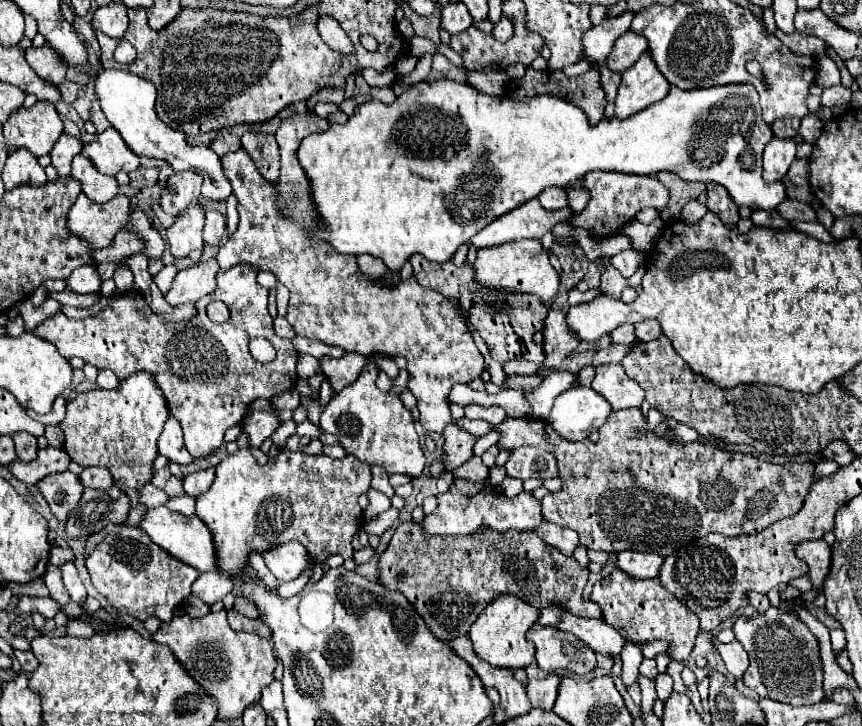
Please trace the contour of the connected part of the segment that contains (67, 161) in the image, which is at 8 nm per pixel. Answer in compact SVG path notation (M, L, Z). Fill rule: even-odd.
M63 134L55 142L55 146L49 152L49 156L51 156L51 164L57 168L57 172L59 172L61 178L71 176L71 160L73 160L75 154L81 152L81 148L83 148L81 140L75 138L75 136L67 136L67 134Z

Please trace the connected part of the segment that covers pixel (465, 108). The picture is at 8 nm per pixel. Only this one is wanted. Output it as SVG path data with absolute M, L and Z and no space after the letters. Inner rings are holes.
M437 80L437 82L419 82L413 84L407 92L395 98L393 104L383 104L379 100L369 100L365 104L359 104L355 108L355 114L345 124L331 124L325 132L309 134L301 146L299 146L299 162L305 168L307 176L311 176L313 184L313 200L317 204L317 212L321 214L321 220L327 224L327 230L321 232L321 238L333 244L333 248L341 254L371 254L381 258L391 272L401 270L403 262L411 258L415 252L423 254L431 262L447 262L453 258L455 250L461 244L469 244L469 240L487 224L503 216L505 212L511 212L513 208L537 198L545 188L549 186L561 186L571 188L579 184L587 172L593 170L613 170L613 172L625 172L625 174L657 174L661 170L675 172L683 180L689 182L717 182L725 186L735 200L737 206L749 206L757 210L775 210L783 200L787 200L787 186L785 182L765 182L763 180L763 166L761 166L761 154L765 144L773 138L771 128L761 118L761 106L759 106L759 94L751 84L729 84L721 88L697 88L697 90L679 90L671 88L671 92L665 96L665 100L659 100L657 104L619 120L603 118L599 124L591 124L589 118L581 108L571 104L569 100L557 98L557 96L531 96L525 100L515 100L507 96L489 96L469 84L461 84L455 80Z

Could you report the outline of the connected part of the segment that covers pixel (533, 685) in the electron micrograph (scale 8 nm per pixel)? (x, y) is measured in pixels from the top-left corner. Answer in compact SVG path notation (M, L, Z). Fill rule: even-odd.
M547 674L545 678L529 680L527 696L529 696L533 708L551 710L555 700L557 700L557 694L559 694L559 684L561 684L559 674Z

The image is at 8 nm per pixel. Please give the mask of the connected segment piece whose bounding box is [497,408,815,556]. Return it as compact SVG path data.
M627 408L627 410L615 410L613 416L609 416L609 424L605 424L605 428L601 428L601 438L599 442L591 442L589 438L581 440L581 442L569 442L561 436L557 436L557 432L553 432L553 428L549 428L547 422L543 420L533 420L533 418L507 418L503 424L499 424L499 432L501 432L501 440L499 446L501 448L521 448L521 446L539 446L545 448L547 452L551 452L557 462L559 462L559 478L563 480L563 488L559 492L551 492L547 494L541 504L543 504L543 516L547 522L553 524L561 524L565 528L573 528L579 532L579 542L587 548L587 550L603 550L603 552L623 552L623 550L637 550L637 552L655 552L659 556L669 556L677 550L677 546L683 546L687 542L691 542L691 538L703 538L709 532L719 532L723 536L741 536L741 534L757 534L765 528L769 528L773 522L783 520L787 516L793 516L795 512L799 512L805 494L811 490L813 482L815 482L815 462L805 462L805 464L769 464L763 462L751 454L743 454L739 458L739 452L723 452L717 450L709 444L703 442L679 442L679 440L671 440L665 436L657 436L655 430L649 430L645 434L635 434L635 426L647 426L647 416L639 410L639 408Z

